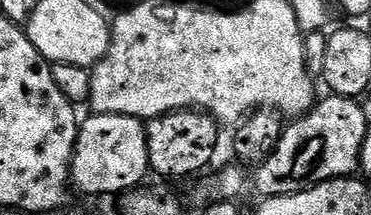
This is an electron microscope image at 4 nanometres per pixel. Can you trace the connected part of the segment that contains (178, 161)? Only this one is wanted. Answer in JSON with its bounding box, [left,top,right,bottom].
[146,110,220,176]

